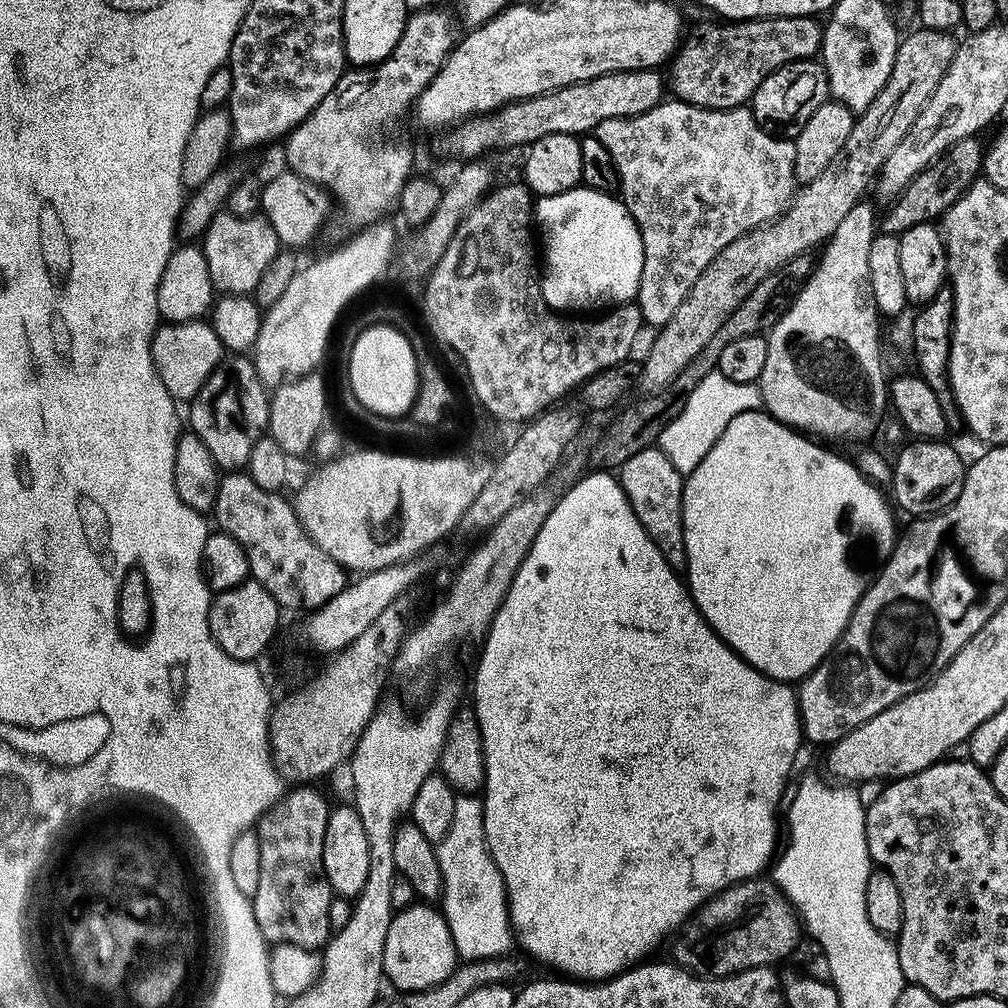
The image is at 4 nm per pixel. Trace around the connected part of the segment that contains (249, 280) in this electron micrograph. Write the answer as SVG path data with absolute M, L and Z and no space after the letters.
M225 210L219 212L204 231L202 247L213 289L220 294L247 296L255 293L258 278L262 278L268 264L274 262L282 245L263 215L236 216Z

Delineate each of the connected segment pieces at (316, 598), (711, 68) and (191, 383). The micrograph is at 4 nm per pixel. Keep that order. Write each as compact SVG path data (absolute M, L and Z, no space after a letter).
M232 470L221 475L214 509L215 516L217 522L220 523L217 524L219 531L233 536L238 546L246 550L249 577L262 586L266 586L266 590L270 590L270 594L278 601L281 609L315 610L321 608L326 602L330 602L330 598L334 598L334 594L338 594L346 587L346 579L344 580L346 569L338 562L334 562L334 558L330 558L330 554L326 554L326 550L318 547L306 534L306 530L300 524L300 519L296 516L293 501L289 497L287 500L280 492L262 490L262 486L258 486L258 482L254 482L254 478L250 478L247 471Z
M770 16L743 22L704 24L693 32L691 29L676 49L667 69L669 72L666 72L671 95L696 108L739 108L747 105L758 86L762 86L764 79L774 74L774 70L795 60L811 60L819 53L824 30L821 21L818 21L811 16Z
M203 319L181 324L161 323L152 336L152 364L156 367L162 386L177 402L191 402L202 390L210 374L220 364L225 348L218 342L211 323Z

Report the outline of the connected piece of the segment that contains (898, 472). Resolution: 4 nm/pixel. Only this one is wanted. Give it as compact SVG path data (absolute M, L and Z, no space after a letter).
M913 439L894 458L890 500L908 515L908 518L927 518L951 508L952 503L962 494L962 482L966 471L963 460L943 439Z

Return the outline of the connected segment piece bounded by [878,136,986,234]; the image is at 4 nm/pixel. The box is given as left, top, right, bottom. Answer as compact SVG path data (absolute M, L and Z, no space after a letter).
M967 136L959 140L957 144L952 145L947 152L943 152L938 159L928 164L926 170L919 172L919 174L900 191L900 195L885 207L888 209L882 212L882 219L878 224L879 231L884 234L899 234L919 224L930 224L939 221L944 213L950 210L950 206L954 206L954 202L958 202L960 195L981 175L984 166L985 151L985 141L983 139L980 141L980 138L976 136Z

